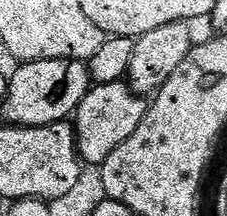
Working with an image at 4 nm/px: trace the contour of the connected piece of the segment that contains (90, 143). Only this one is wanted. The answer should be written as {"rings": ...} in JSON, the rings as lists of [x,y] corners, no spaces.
{"rings":[[[125,81],[91,88],[72,118],[74,136],[78,140],[78,157],[87,167],[101,167],[108,156],[112,156],[112,152],[116,152],[116,148],[136,132],[136,128],[140,128],[147,105],[147,99],[135,94]]]}

